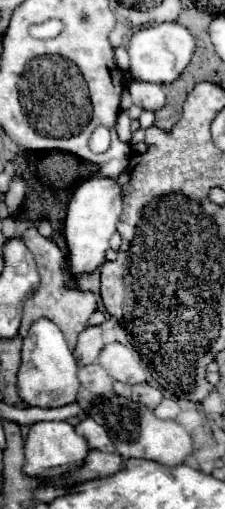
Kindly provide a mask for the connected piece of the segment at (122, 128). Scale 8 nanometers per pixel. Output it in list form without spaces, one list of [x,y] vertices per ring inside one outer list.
[[[120,110],[120,114],[118,114],[118,124],[116,124],[116,130],[118,130],[118,138],[122,140],[122,142],[130,142],[132,140],[132,130],[128,128],[128,114],[124,112],[124,110]]]

